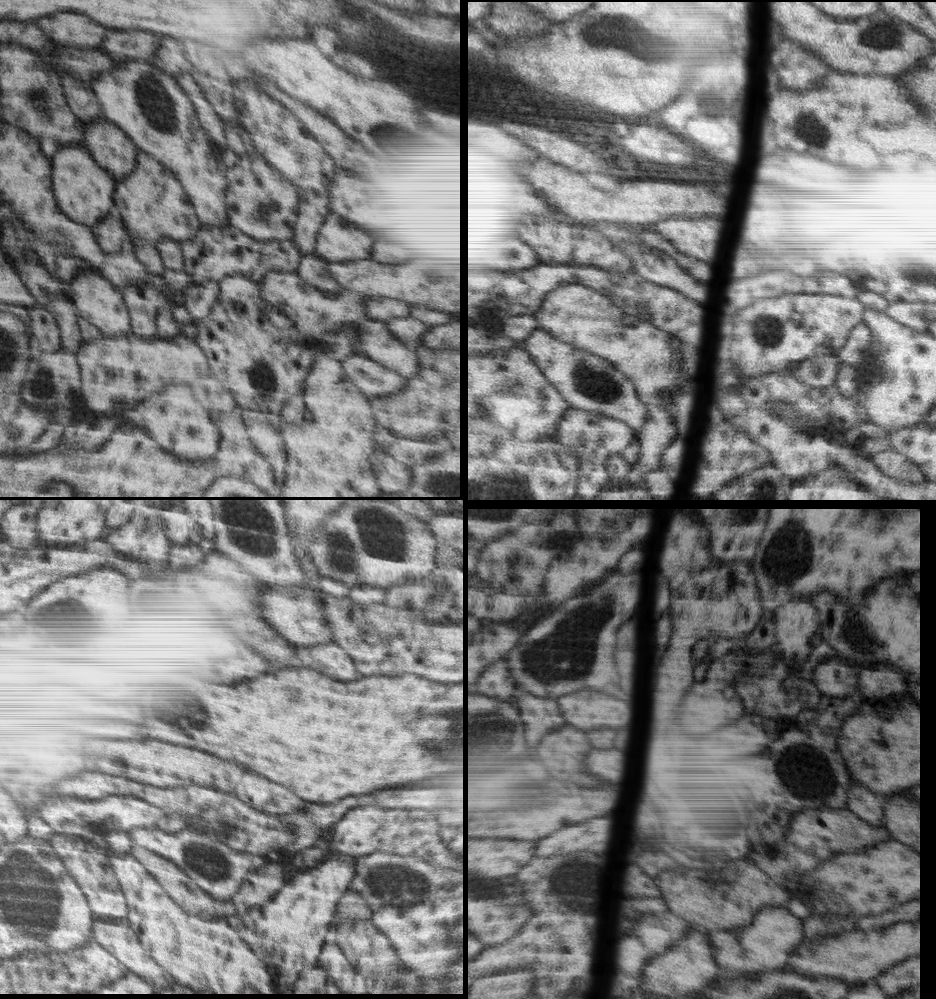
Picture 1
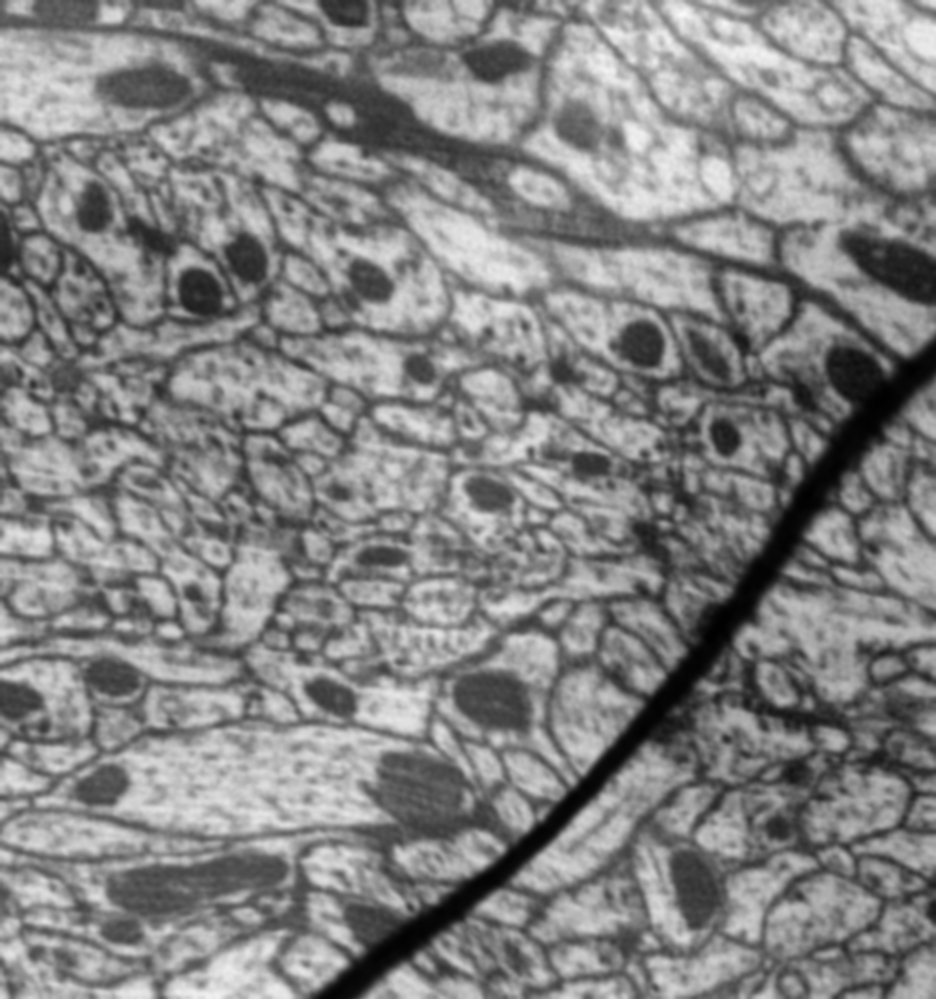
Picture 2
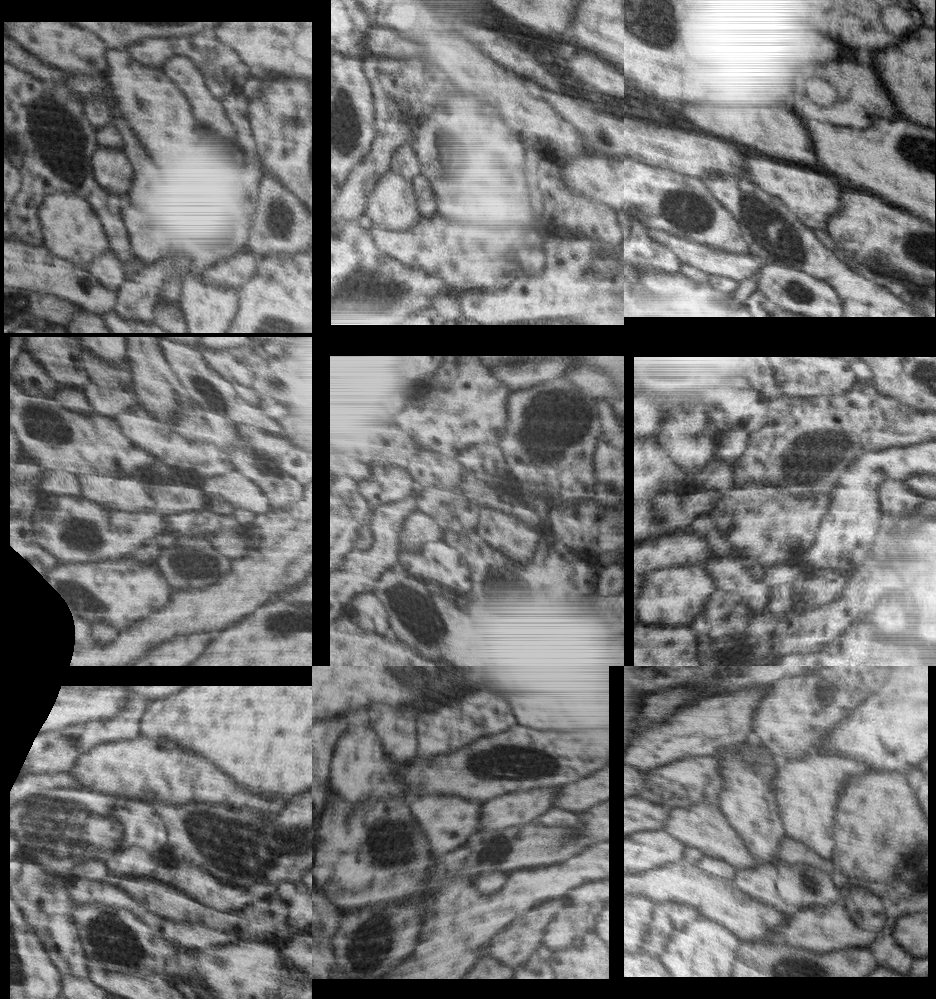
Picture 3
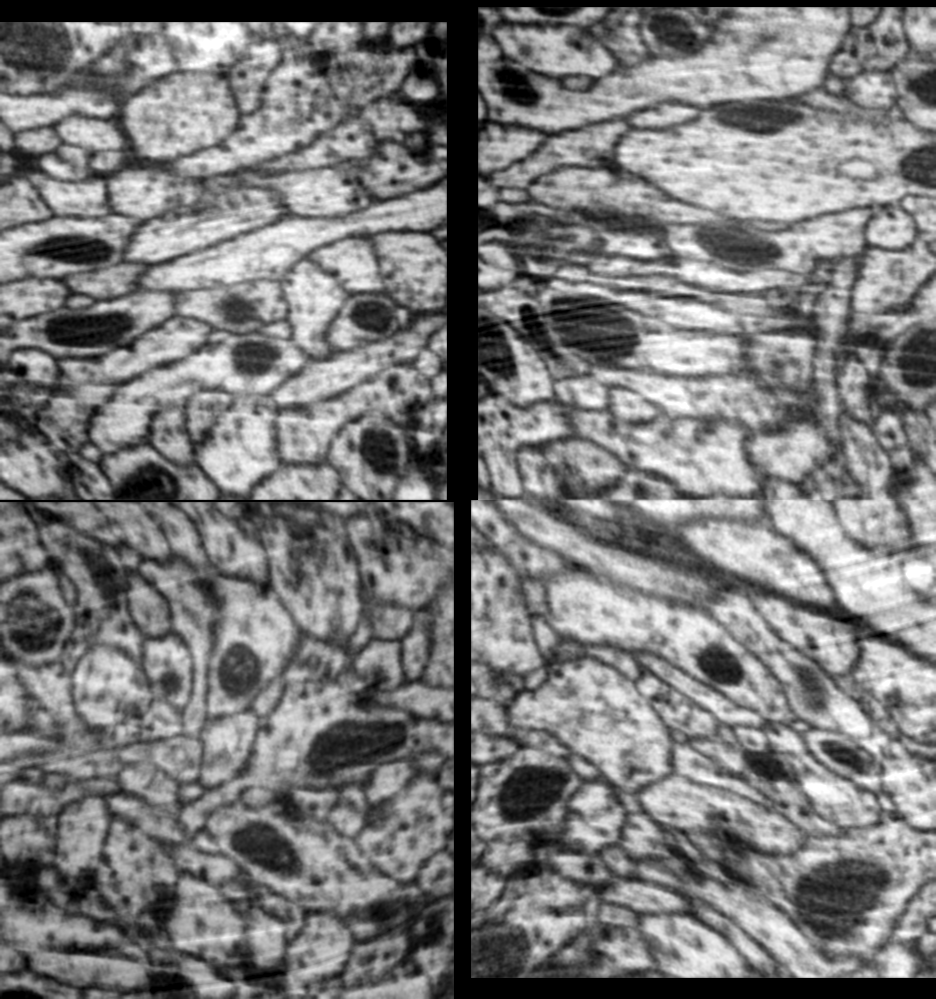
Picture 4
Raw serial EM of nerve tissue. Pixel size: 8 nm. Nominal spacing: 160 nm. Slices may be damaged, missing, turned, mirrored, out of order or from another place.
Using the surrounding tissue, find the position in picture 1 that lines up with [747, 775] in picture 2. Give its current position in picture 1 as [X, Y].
[763, 723]

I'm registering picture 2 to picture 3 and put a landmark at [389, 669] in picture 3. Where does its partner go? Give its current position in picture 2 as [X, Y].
[347, 795]

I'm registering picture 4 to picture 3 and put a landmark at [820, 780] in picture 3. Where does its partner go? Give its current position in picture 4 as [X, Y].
[376, 243]

